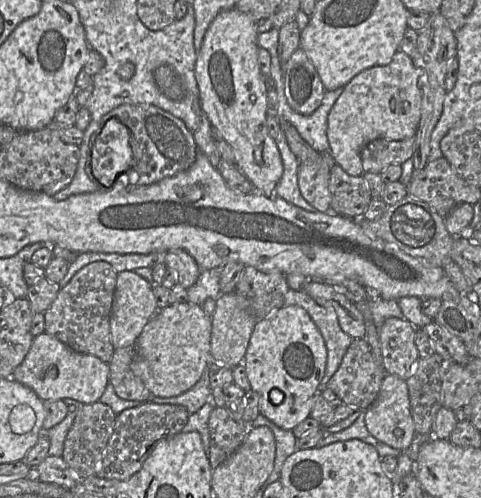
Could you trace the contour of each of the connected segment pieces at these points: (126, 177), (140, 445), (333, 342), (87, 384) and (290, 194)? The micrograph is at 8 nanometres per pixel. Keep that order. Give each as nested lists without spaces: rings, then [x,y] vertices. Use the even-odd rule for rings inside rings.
[[[123,104],[102,117],[96,132],[90,138],[85,165],[85,171],[89,178],[94,177],[91,169],[93,147],[105,123],[110,118],[117,119],[130,131],[133,164],[119,176],[119,180],[124,180],[128,187],[140,187],[158,182],[166,177],[187,170],[195,162],[198,148],[193,132],[186,127],[180,118],[150,104]]]
[[[145,402],[117,415],[114,431],[104,451],[96,475],[105,479],[127,480],[140,470],[160,442],[183,430],[190,413],[182,405]]]
[[[284,290],[285,305],[296,305],[305,309],[322,334],[327,349],[327,364],[324,376],[316,393],[327,388],[327,383],[339,368],[342,359],[351,344],[351,338],[339,325],[333,308],[318,305],[305,291]]]
[[[43,332],[34,337],[25,359],[14,371],[13,379],[31,388],[43,401],[71,398],[93,404],[99,401],[109,383],[109,365],[99,357],[77,352]]]
[[[281,132],[274,140],[283,162],[283,174],[276,185],[274,196],[280,197],[308,212],[316,212],[317,210],[304,199],[300,192],[298,186],[300,161],[291,151],[284,132]]]

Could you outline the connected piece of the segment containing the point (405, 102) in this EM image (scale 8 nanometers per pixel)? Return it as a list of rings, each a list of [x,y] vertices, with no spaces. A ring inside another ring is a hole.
[[[397,51],[388,65],[374,66],[360,72],[343,88],[327,118],[327,138],[332,159],[347,174],[362,176],[363,147],[375,139],[398,141],[415,137],[421,117],[421,103],[419,69],[404,52]]]

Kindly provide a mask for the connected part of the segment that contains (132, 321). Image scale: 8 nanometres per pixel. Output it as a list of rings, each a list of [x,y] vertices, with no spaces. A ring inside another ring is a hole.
[[[134,271],[118,273],[110,316],[110,335],[114,348],[135,346],[144,326],[157,312],[158,307],[153,283],[150,283]]]

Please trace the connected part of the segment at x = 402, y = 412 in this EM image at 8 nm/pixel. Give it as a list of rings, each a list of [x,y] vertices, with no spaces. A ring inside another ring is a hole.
[[[393,374],[384,377],[376,400],[365,410],[365,424],[369,433],[377,440],[400,451],[407,451],[416,431],[405,380]]]

